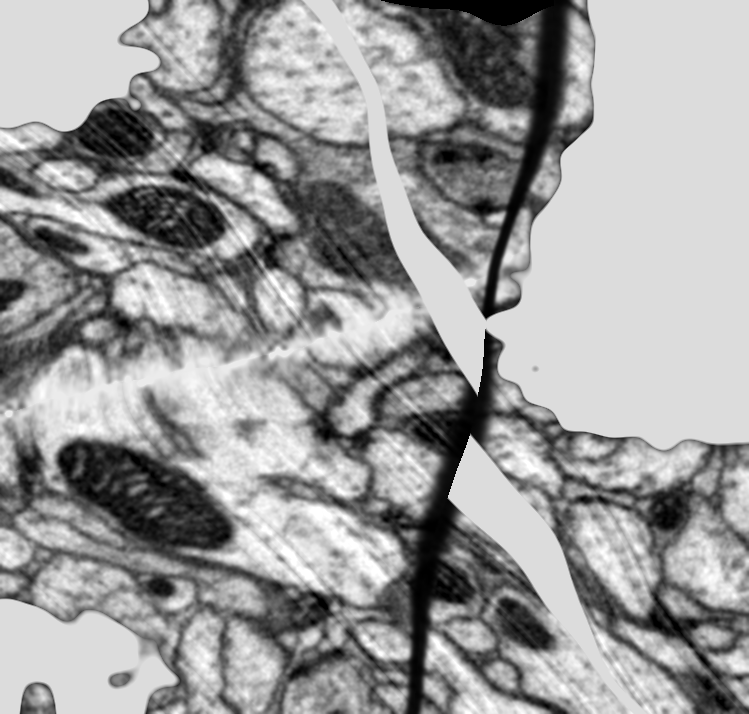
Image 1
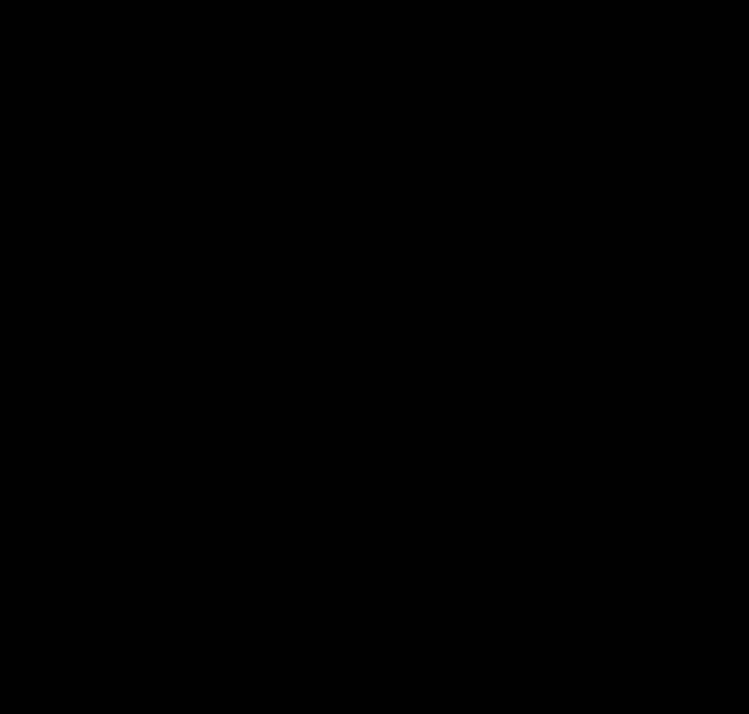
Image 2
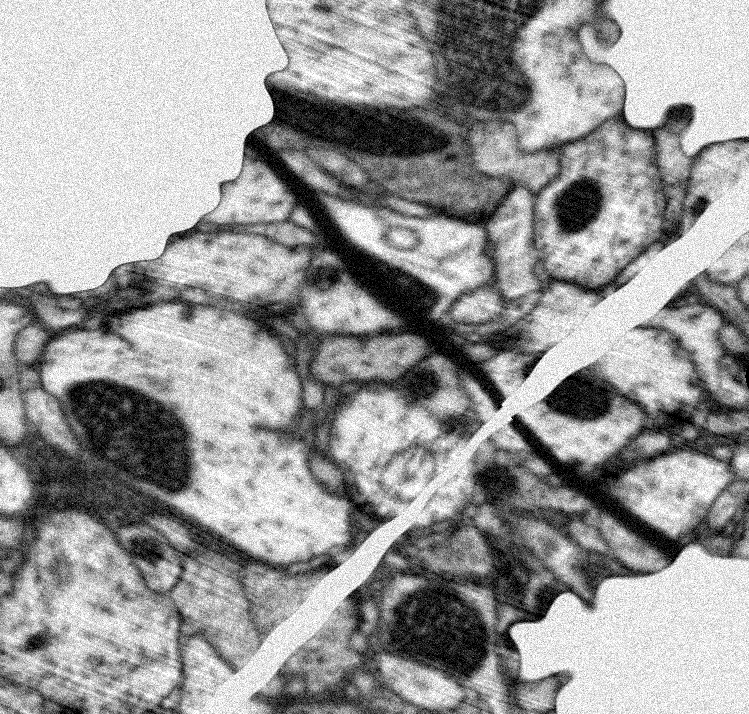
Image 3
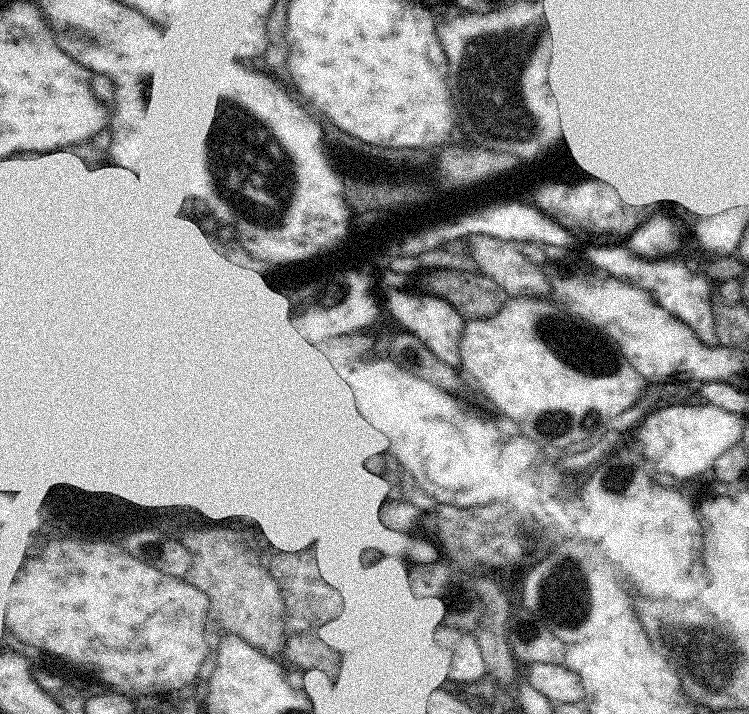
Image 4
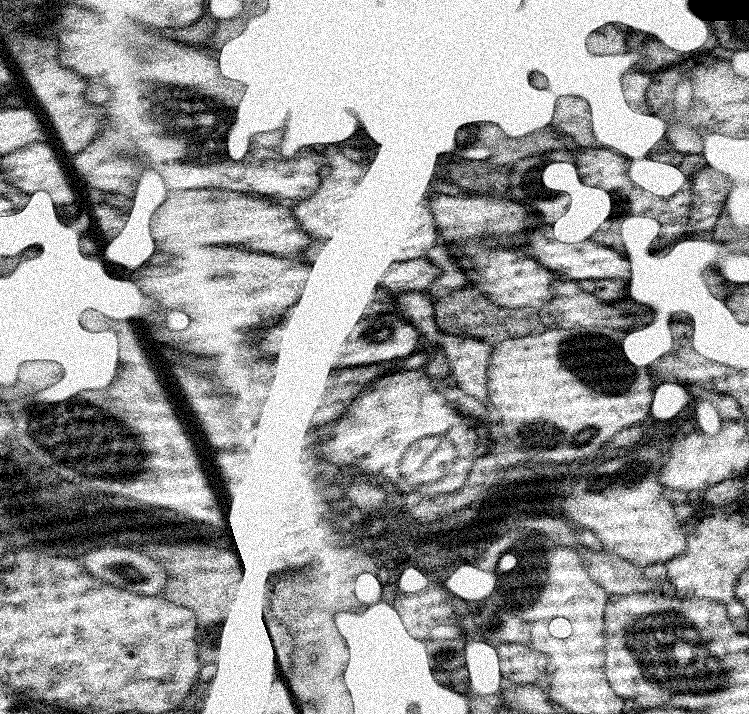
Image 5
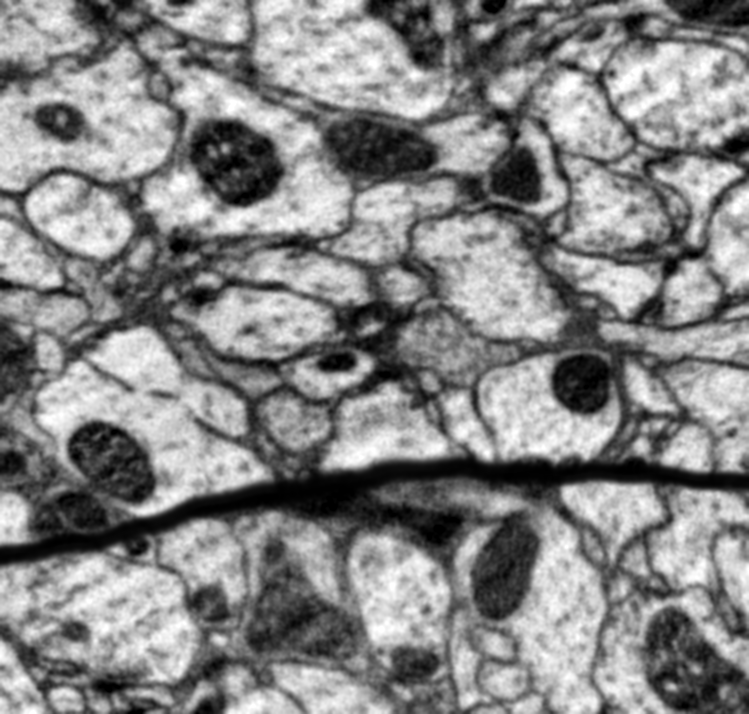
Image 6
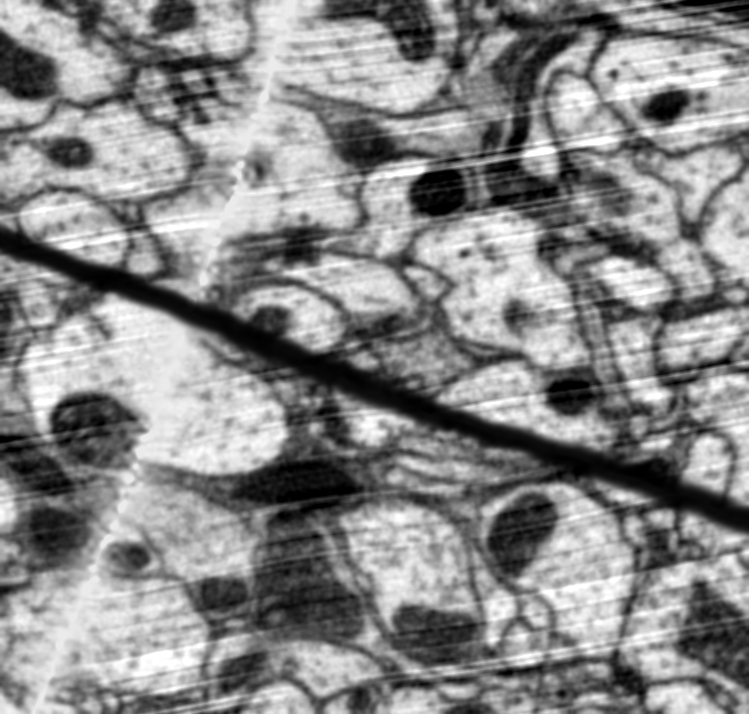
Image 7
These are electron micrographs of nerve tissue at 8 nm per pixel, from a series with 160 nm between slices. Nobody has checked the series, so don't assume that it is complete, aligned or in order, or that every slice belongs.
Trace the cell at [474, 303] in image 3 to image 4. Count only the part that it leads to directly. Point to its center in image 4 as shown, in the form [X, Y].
[502, 263]

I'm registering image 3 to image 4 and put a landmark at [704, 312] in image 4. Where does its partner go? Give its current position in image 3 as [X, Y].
[713, 342]

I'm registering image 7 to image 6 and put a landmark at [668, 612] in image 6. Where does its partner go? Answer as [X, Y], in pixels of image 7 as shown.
[696, 565]

